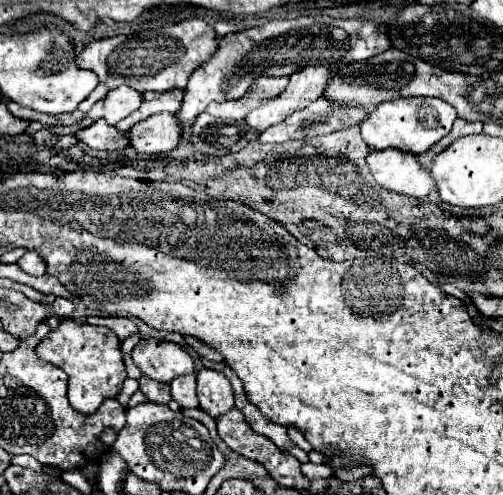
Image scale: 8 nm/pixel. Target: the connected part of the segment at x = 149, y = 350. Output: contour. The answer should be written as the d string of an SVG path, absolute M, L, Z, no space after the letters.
M156 337L140 339L132 351L132 359L146 377L162 383L194 371L192 357L180 345Z

